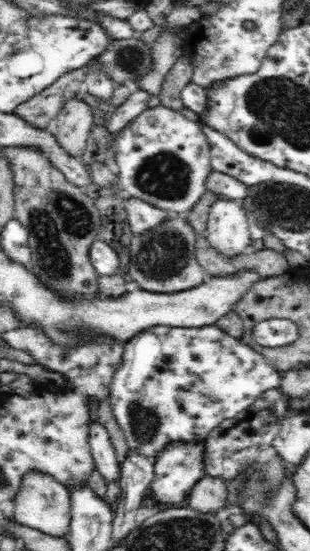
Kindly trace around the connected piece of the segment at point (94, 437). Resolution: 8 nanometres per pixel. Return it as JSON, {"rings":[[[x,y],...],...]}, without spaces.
{"rings":[[[90,422],[89,424],[89,446],[96,470],[99,470],[101,476],[105,477],[107,485],[120,481],[120,462],[117,461],[115,449],[107,430],[98,422]]]}

